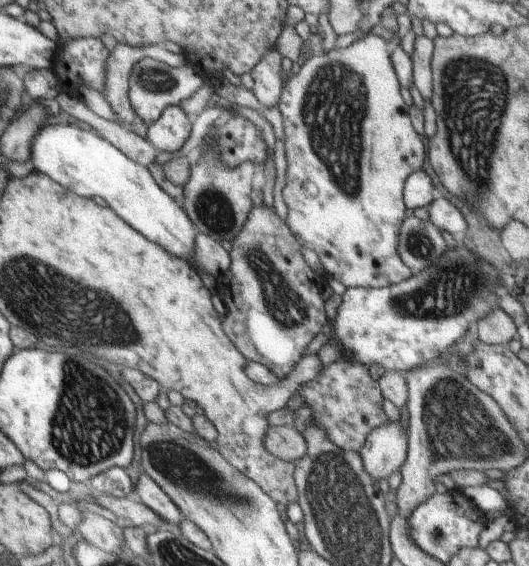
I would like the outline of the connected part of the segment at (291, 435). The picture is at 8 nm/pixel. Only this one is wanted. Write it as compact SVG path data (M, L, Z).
M290 426L269 427L261 443L269 455L292 464L301 460L307 452L307 442L304 437Z

